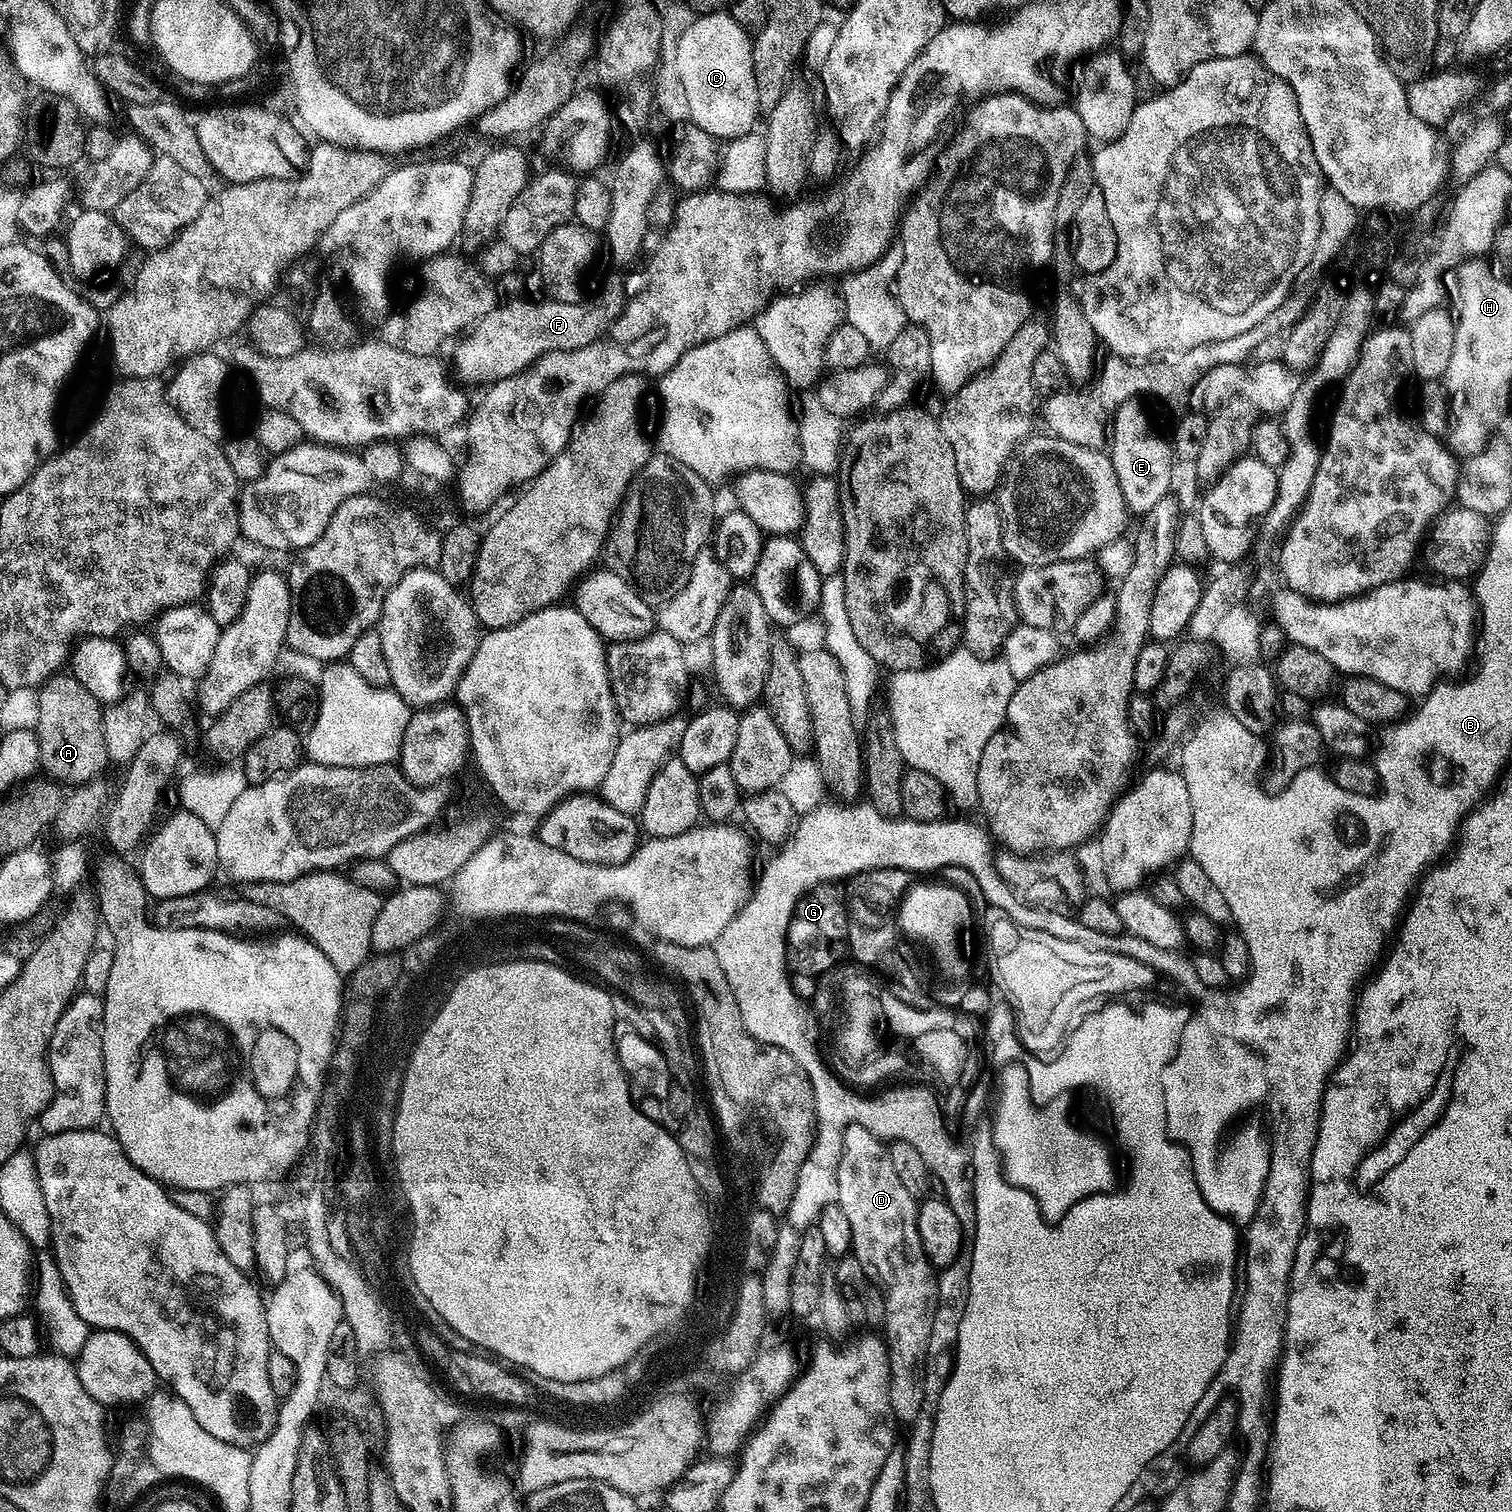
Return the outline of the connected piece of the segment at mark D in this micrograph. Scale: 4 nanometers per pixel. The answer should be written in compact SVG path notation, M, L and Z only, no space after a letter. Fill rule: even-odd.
M850 1124L844 1130L844 1145L840 1161L835 1166L838 1186L836 1203L840 1205L842 1214L850 1218L850 1234L852 1235L851 1255L856 1256L864 1267L869 1278L879 1285L885 1298L885 1320L882 1327L882 1339L888 1345L890 1358L890 1406L893 1413L905 1412L908 1418L915 1417L922 1410L924 1398L924 1354L928 1350L930 1326L934 1322L938 1303L938 1276L934 1267L923 1252L922 1240L919 1238L917 1197L909 1194L902 1182L894 1174L894 1166L890 1166L888 1148L885 1141L878 1139L866 1126Z

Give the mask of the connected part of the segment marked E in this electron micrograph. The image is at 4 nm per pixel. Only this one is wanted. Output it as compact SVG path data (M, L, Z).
M1133 398L1122 402L1115 410L1110 420L1110 455L1114 474L1118 474L1118 486L1122 486L1122 498L1124 506L1132 514L1149 512L1157 504L1162 502L1164 496L1171 493L1171 470L1174 463L1172 445L1167 439L1164 440L1152 429L1146 413L1140 408L1141 401Z

